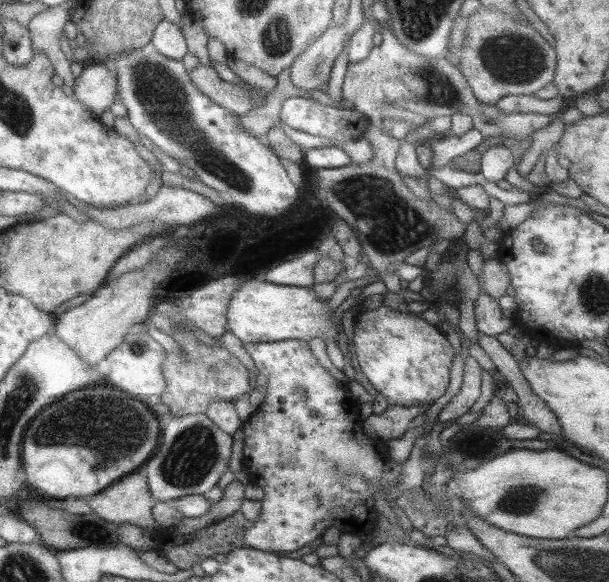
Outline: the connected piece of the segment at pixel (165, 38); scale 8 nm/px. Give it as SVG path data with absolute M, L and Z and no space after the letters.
M164 19L157 24L151 43L163 56L168 56L175 60L182 60L188 53L186 38L182 30L179 29L179 26L175 26L173 22L169 22L169 20Z

